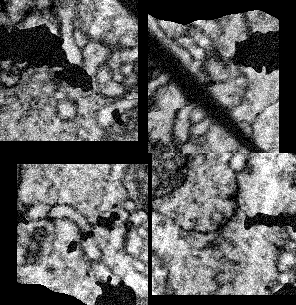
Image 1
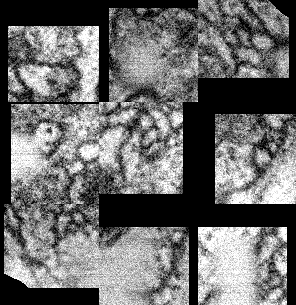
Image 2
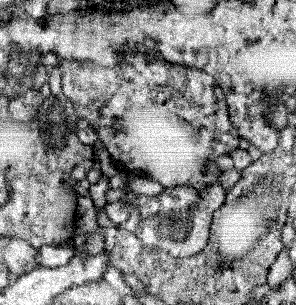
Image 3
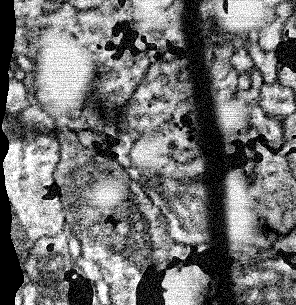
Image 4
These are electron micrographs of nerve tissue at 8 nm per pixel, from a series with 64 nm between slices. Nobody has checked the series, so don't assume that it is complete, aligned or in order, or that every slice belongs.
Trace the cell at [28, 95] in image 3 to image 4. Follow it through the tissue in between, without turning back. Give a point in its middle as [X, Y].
[276, 100]

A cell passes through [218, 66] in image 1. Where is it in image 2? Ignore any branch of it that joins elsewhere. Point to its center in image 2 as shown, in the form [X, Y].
[251, 55]

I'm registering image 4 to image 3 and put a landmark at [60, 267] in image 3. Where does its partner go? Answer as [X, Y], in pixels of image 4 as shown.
[263, 254]

